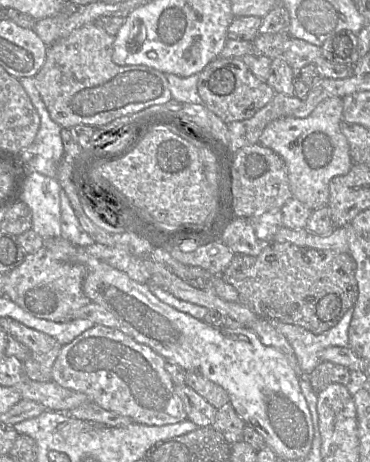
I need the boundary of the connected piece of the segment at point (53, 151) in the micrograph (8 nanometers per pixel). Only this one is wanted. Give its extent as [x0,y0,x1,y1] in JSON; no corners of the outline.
[18,78,64,178]

